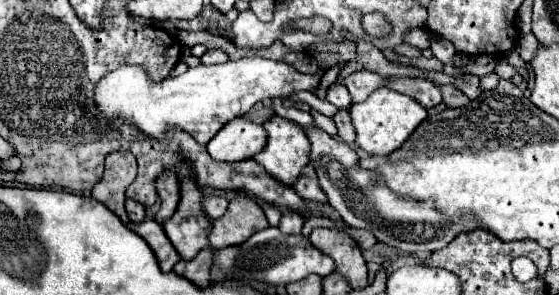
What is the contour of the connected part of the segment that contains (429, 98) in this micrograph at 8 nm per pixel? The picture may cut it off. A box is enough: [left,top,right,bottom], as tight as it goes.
[386,77,442,108]

